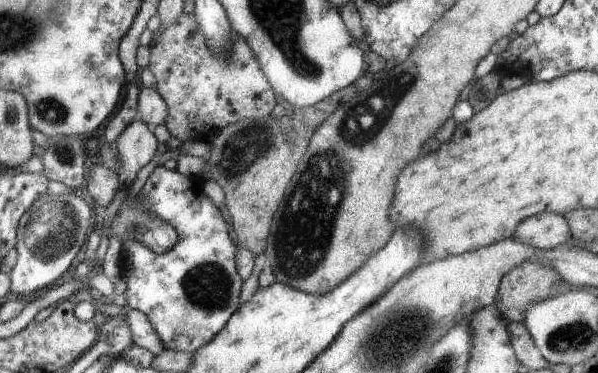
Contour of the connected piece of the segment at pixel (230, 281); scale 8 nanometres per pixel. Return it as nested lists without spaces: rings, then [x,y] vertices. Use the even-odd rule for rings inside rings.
[[[158,166],[152,171],[141,189],[142,196],[149,212],[154,212],[163,220],[169,221],[179,233],[178,243],[163,254],[155,254],[140,241],[128,239],[122,242],[122,271],[119,276],[127,278],[127,307],[145,313],[157,331],[164,347],[179,352],[195,352],[229,323],[228,319],[238,309],[238,295],[242,287],[242,276],[239,274],[235,253],[236,245],[230,239],[228,225],[222,219],[220,208],[217,208],[203,190],[204,179],[186,177],[178,170],[168,170]]]

